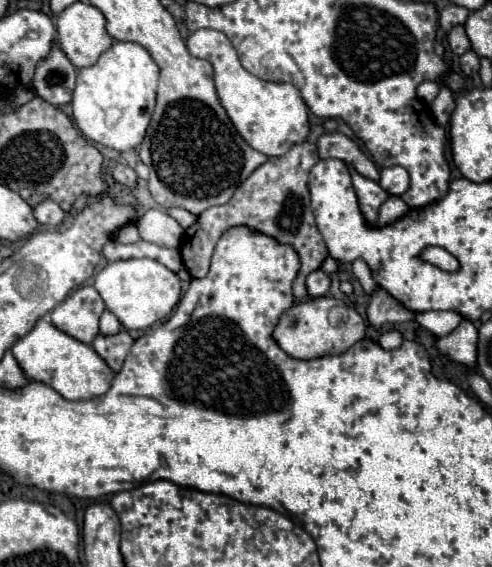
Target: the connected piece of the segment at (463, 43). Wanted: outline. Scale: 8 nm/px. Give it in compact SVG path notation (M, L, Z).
M455 26L451 32L449 32L449 48L455 56L461 56L463 52L467 52L471 48L471 42L469 42L469 36L465 32L463 26Z

